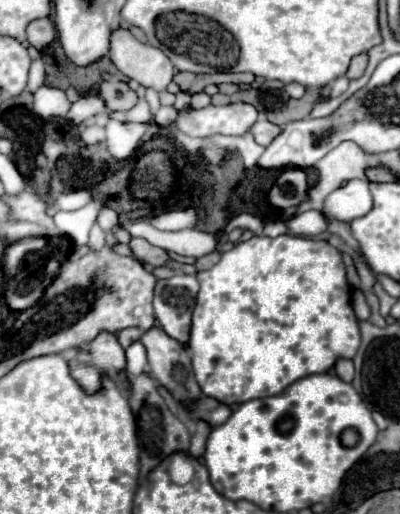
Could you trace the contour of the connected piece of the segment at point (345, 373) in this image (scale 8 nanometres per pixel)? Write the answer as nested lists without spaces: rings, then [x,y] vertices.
[[[336,360],[334,370],[336,370],[338,378],[342,378],[344,382],[352,382],[352,378],[354,378],[354,364],[352,364],[352,360]]]

